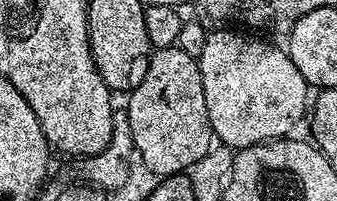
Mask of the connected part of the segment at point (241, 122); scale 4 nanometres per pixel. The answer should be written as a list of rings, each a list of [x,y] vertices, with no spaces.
[[[215,29],[209,31],[207,45],[200,57],[201,76],[203,77],[203,97],[207,101],[207,117],[214,136],[224,146],[234,149],[270,143],[272,139],[284,139],[301,118],[306,118],[311,103],[311,88],[303,73],[295,69],[288,50],[264,43],[264,38],[241,29]]]

